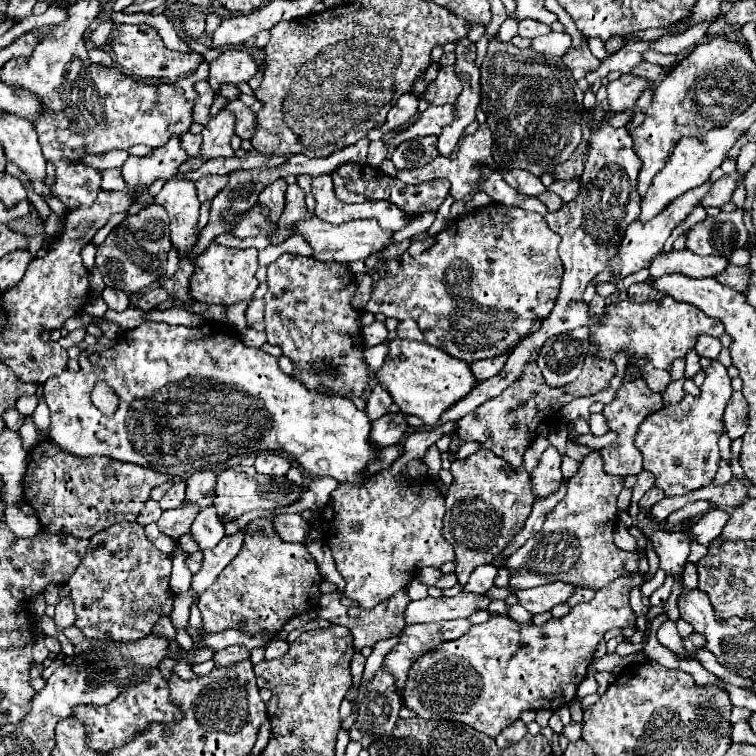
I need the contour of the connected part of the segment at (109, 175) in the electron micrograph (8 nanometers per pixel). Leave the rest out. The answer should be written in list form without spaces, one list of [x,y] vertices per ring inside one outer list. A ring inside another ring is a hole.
[[[120,168],[102,170],[102,190],[124,190],[126,184],[120,176]]]

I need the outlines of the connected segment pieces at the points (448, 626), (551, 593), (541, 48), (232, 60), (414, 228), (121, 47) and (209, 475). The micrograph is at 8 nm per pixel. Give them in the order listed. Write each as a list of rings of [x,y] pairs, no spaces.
[[[448,620],[448,622],[436,622],[436,624],[412,624],[406,626],[402,632],[402,640],[398,646],[384,658],[384,668],[396,676],[398,690],[402,688],[406,680],[406,672],[412,666],[416,658],[432,650],[434,646],[456,640],[464,636],[470,630],[468,620]]]
[[[552,582],[546,586],[530,588],[530,590],[518,590],[518,602],[530,612],[530,614],[540,614],[540,612],[550,612],[552,606],[562,604],[568,600],[572,594],[574,586],[564,584],[564,582]]]
[[[550,32],[546,36],[538,36],[530,44],[530,50],[550,56],[564,56],[568,48],[570,48],[570,36],[564,32]]]
[[[228,48],[224,50],[216,60],[210,64],[210,74],[208,74],[208,84],[214,92],[222,84],[236,84],[236,82],[248,82],[252,76],[256,76],[258,66],[252,56],[248,56],[246,50],[238,48]]]
[[[428,212],[428,214],[422,214],[422,216],[416,216],[416,218],[410,218],[410,222],[398,232],[398,236],[394,238],[394,242],[402,242],[404,238],[412,238],[420,232],[426,232],[436,218],[434,212]]]
[[[118,24],[118,26],[112,28],[110,40],[108,40],[108,44],[112,48],[112,54],[116,54],[116,62],[122,68],[126,68],[128,72],[132,72],[134,76],[176,80],[182,74],[194,72],[204,62],[204,58],[199,53],[168,50],[154,28],[148,28],[148,30],[144,30],[144,28],[148,28],[148,26],[144,26],[144,24],[138,24],[138,26],[134,26],[134,24]]]
[[[198,470],[186,480],[186,500],[184,504],[196,504],[198,510],[204,510],[214,500],[214,482],[216,474],[212,470]]]

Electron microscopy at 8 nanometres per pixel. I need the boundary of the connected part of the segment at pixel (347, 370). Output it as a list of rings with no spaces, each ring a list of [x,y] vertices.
[[[284,253],[268,266],[268,292],[264,296],[268,342],[282,348],[296,364],[296,378],[310,390],[338,396],[362,396],[368,384],[358,312],[350,306],[354,292],[354,276],[342,263],[319,262]]]

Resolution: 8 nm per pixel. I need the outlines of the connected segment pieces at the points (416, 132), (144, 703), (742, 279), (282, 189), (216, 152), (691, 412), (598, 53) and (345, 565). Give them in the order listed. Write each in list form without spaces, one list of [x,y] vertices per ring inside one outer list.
[[[446,104],[446,106],[428,106],[428,110],[424,110],[416,122],[412,122],[406,130],[394,134],[394,136],[388,136],[386,144],[388,144],[388,154],[386,158],[392,158],[392,152],[398,144],[402,144],[404,140],[412,140],[412,138],[418,138],[418,136],[438,136],[442,132],[444,126],[448,126],[454,116],[452,116],[452,110],[454,106]]]
[[[154,668],[150,672],[150,678],[144,684],[136,684],[136,686],[126,688],[108,706],[78,706],[78,708],[74,708],[74,716],[80,718],[88,728],[88,744],[98,752],[108,752],[108,750],[132,740],[134,734],[146,730],[146,726],[150,722],[182,720],[182,710],[170,702],[168,692],[170,690],[168,690],[166,680],[162,678],[160,670]]]
[[[730,264],[730,268],[726,268],[726,272],[720,272],[716,276],[716,280],[720,284],[724,284],[736,292],[746,292],[748,278],[750,278],[750,270],[746,266],[740,268],[740,266],[732,266],[732,264]]]
[[[276,180],[272,184],[266,186],[266,190],[262,190],[258,204],[262,204],[268,210],[268,216],[276,222],[282,214],[286,202],[286,182],[284,180]]]
[[[220,110],[216,118],[208,122],[202,130],[202,148],[200,158],[212,160],[212,158],[230,158],[234,156],[234,150],[230,148],[230,138],[234,134],[234,114]]]
[[[708,334],[701,335],[695,345],[695,350],[700,357],[712,360],[712,363],[704,372],[706,380],[700,388],[700,396],[684,396],[682,402],[674,406],[664,406],[660,412],[650,414],[636,432],[634,446],[640,450],[644,458],[644,470],[656,476],[656,486],[664,490],[668,498],[672,496],[684,496],[686,492],[698,490],[714,478],[720,454],[718,454],[718,438],[724,432],[722,416],[724,408],[732,396],[730,376],[726,368],[717,360],[722,345],[718,338]]]
[[[599,38],[588,39],[587,44],[592,54],[599,60],[603,60],[604,58],[611,56],[611,54],[605,50],[604,44],[602,44],[602,41]]]
[[[380,470],[378,474],[370,476],[362,488],[354,488],[350,484],[340,484],[332,494],[328,504],[320,516],[320,528],[326,546],[332,550],[334,564],[342,574],[346,588],[344,594],[360,604],[360,608],[374,608],[382,600],[394,596],[394,592],[406,588],[406,584],[426,566],[440,568],[446,562],[454,560],[454,550],[442,536],[442,518],[444,518],[444,498],[432,480],[428,482],[408,482],[400,480],[390,474],[390,470]]]

